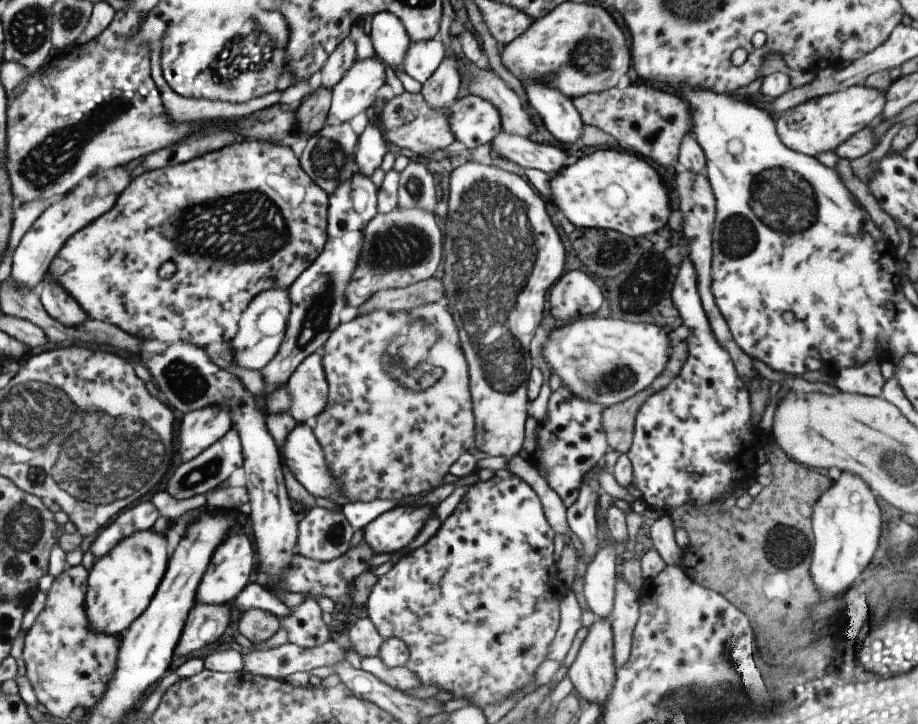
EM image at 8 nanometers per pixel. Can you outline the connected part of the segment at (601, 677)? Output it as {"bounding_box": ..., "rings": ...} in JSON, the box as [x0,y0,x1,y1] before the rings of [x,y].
{"bounding_box":[567,618,617,705],"rings":[[[606,618],[594,622],[588,627],[588,634],[567,671],[578,697],[599,705],[606,702],[606,698],[612,692],[612,687],[616,682],[617,668],[614,666],[613,632],[610,623],[610,619]]]}

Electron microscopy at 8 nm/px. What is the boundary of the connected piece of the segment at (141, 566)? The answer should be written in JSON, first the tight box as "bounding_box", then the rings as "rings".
{"bounding_box":[85,528,168,636],"rings":[[[150,528],[134,532],[106,556],[95,559],[87,578],[85,600],[92,632],[120,636],[148,608],[168,568],[167,543],[165,534]]]}

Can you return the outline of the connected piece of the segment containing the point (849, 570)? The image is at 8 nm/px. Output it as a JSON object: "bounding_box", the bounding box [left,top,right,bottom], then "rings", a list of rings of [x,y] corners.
{"bounding_box":[809,471,882,598],"rings":[[[842,471],[838,480],[833,481],[830,488],[827,488],[813,504],[811,522],[814,532],[814,552],[809,569],[810,576],[818,586],[821,596],[832,598],[848,590],[856,582],[860,572],[870,564],[880,538],[880,524],[882,524],[880,506],[876,504],[876,496],[861,476]]]}

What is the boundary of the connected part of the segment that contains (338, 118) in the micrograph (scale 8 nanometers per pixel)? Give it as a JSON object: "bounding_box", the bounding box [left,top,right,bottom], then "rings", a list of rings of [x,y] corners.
{"bounding_box":[325,60,385,124],"rings":[[[356,60],[342,80],[331,88],[331,107],[325,124],[342,124],[364,110],[370,111],[376,93],[385,83],[385,66],[380,60]]]}

